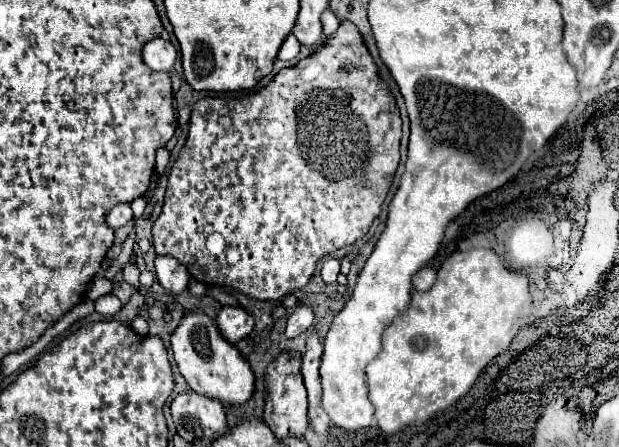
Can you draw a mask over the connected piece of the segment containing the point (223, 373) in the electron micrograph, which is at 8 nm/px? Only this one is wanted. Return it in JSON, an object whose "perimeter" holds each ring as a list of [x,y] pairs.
{"perimeter":[[[202,309],[188,311],[182,317],[180,325],[170,337],[170,345],[180,375],[196,393],[220,399],[224,405],[244,405],[252,397],[254,375],[250,371],[248,361],[238,353],[238,349],[232,343],[228,343],[220,335],[216,323]]]}

